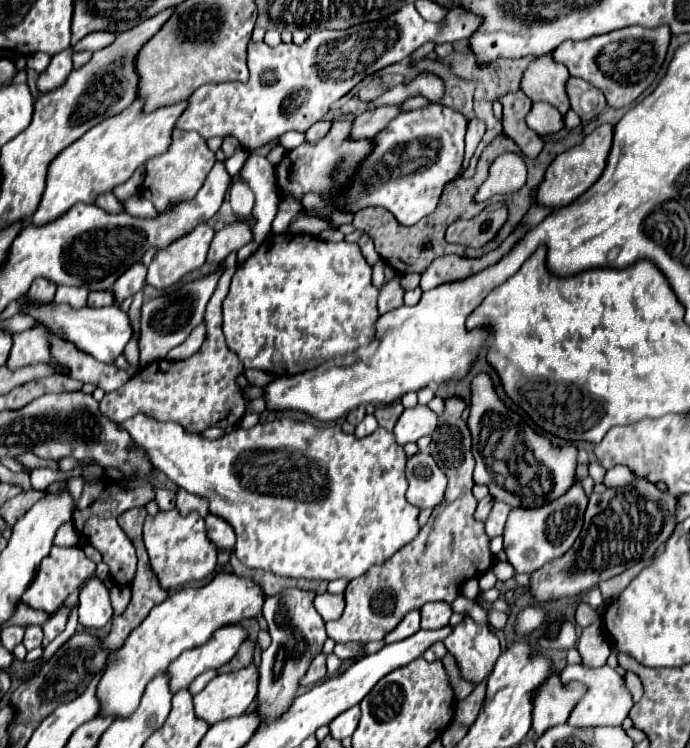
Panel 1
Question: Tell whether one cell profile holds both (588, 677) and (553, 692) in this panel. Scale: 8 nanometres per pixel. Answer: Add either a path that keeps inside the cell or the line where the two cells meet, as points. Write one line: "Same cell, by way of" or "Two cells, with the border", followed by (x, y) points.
Two cells, with the border (562, 676), (563, 685), (577, 683), (585, 688), (584, 695), (581, 695), (580, 701), (573, 705), (567, 723)

